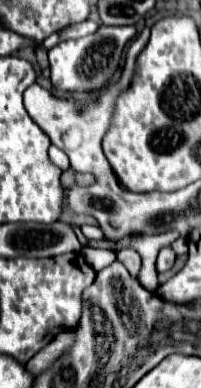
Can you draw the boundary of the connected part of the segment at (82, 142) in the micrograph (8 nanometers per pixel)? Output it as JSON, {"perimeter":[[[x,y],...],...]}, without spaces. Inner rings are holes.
{"perimeter":[[[145,27],[143,31],[131,41],[131,47],[127,49],[127,63],[125,63],[125,69],[123,69],[123,75],[119,79],[119,83],[111,83],[107,85],[107,89],[101,89],[99,91],[99,97],[97,101],[93,103],[85,103],[85,105],[77,105],[73,101],[65,101],[65,99],[57,99],[53,97],[47,89],[43,89],[41,85],[31,85],[23,99],[25,99],[25,109],[27,113],[31,115],[31,119],[37,121],[37,125],[49,135],[51,143],[57,145],[59,149],[63,149],[67,155],[69,155],[69,161],[71,161],[71,167],[75,171],[97,171],[101,173],[103,169],[111,169],[105,153],[103,153],[103,147],[101,147],[101,141],[103,141],[103,135],[107,133],[111,121],[113,121],[113,111],[115,111],[115,101],[119,97],[119,93],[123,89],[127,89],[135,77],[135,63],[137,63],[137,55],[147,45],[150,37],[150,28]]]}

